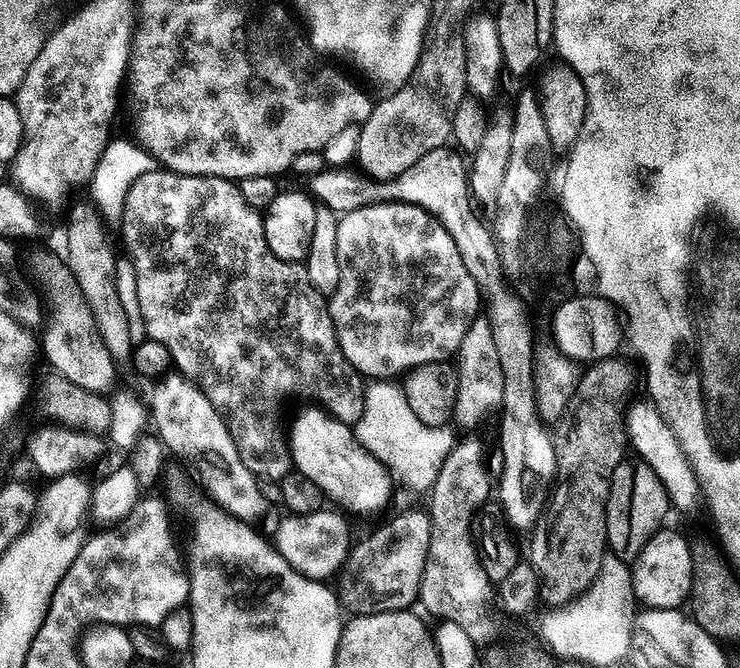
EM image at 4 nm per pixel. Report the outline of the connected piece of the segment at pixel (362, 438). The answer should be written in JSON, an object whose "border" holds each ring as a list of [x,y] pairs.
{"border":[[[376,380],[367,385],[364,395],[363,412],[376,412],[376,420],[368,420],[361,424],[356,421],[354,434],[361,445],[368,452],[374,453],[387,467],[392,467],[395,462],[398,464],[432,464],[436,458],[432,454],[438,454],[432,446],[436,446],[440,440],[440,458],[442,454],[449,454],[456,443],[455,431],[444,432],[440,430],[438,438],[432,430],[424,428],[416,418],[414,418],[413,407],[410,406],[403,389],[390,380]]]}

